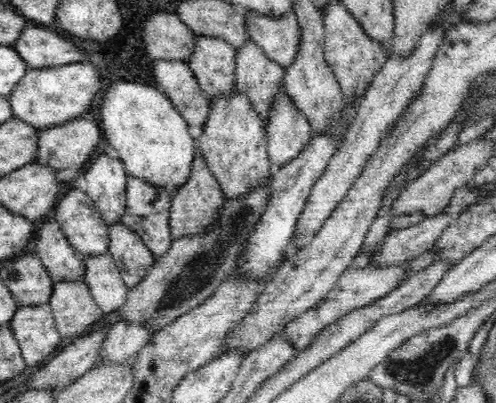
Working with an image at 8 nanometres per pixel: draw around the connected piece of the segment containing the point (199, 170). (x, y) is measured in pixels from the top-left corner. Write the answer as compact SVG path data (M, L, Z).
M197 152L195 163L189 174L188 180L172 192L169 225L172 236L192 236L208 232L206 229L216 226L220 220L220 207L224 202L223 190L215 179L215 176L207 168L203 157Z

